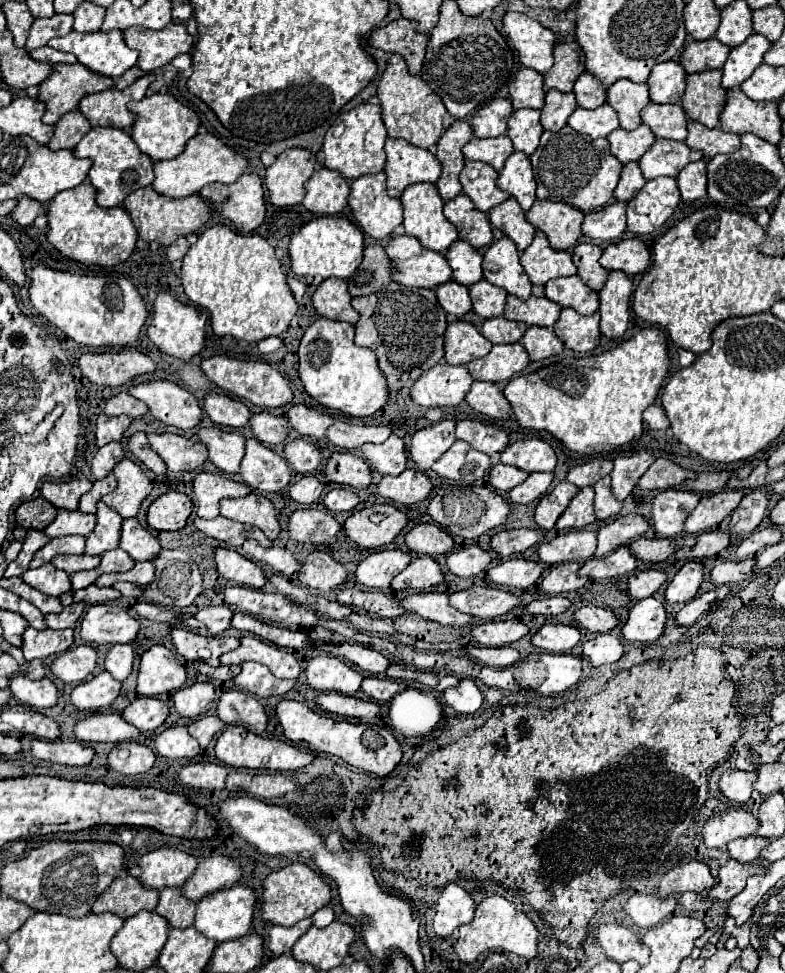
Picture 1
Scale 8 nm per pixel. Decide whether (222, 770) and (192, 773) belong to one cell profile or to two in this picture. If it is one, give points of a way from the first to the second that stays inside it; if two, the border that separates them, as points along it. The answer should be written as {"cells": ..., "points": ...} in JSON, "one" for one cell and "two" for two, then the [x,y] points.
{"cells":"one","points":[[207,772]]}

